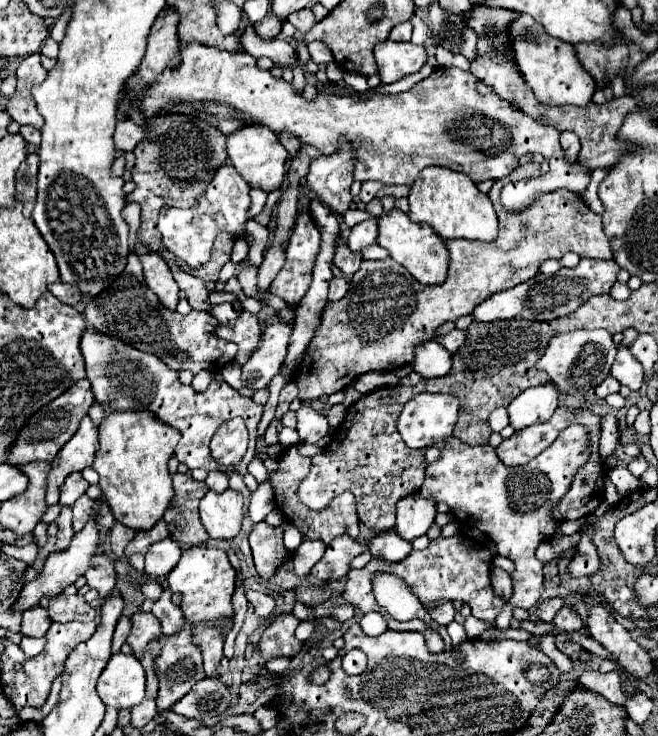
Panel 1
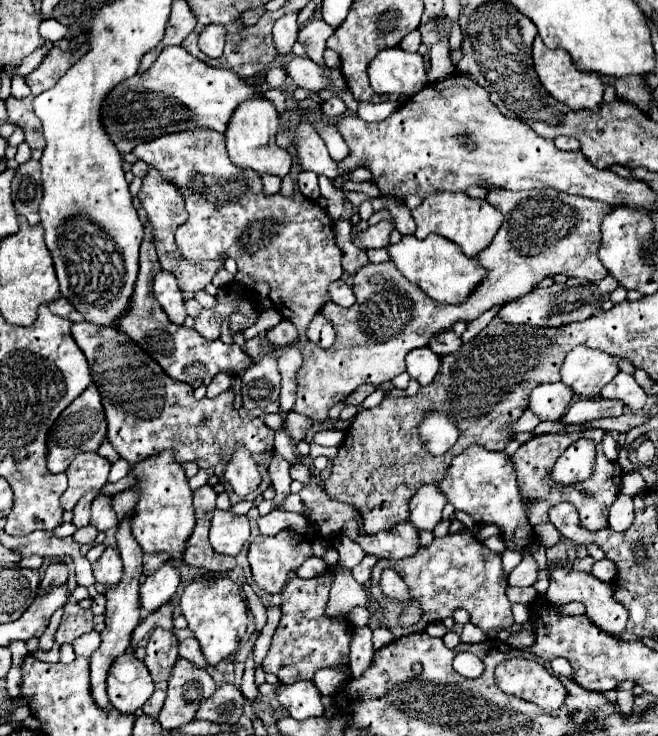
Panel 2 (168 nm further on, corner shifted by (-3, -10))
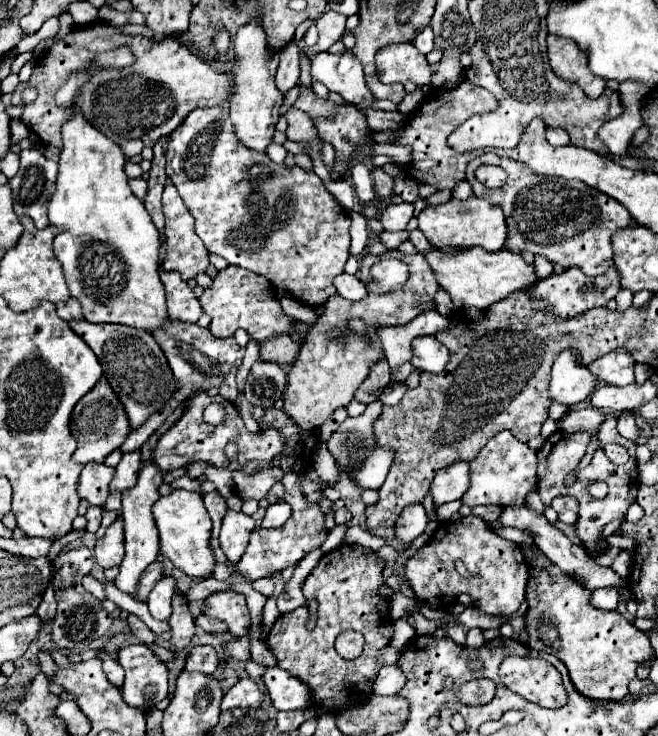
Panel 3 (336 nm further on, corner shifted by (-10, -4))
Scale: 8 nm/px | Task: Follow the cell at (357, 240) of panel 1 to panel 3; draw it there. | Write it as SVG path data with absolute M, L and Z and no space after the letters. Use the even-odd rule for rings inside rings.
M401 202L401 204L389 204L383 210L381 216L381 224L385 230L393 232L393 230L405 230L407 222L413 218L413 204L409 202Z

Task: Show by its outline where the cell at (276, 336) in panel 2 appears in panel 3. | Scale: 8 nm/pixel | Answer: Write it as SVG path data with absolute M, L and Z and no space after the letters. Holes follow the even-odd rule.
M283 334L283 336L275 336L271 340L267 340L261 348L259 348L259 360L263 362L275 362L279 366L283 364L293 364L297 354L301 350L301 342L291 340L291 336Z

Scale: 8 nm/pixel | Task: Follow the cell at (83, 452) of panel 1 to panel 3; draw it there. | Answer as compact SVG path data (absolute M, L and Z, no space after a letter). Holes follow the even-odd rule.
M95 462L85 464L79 478L79 488L77 488L79 496L85 498L89 504L103 506L109 496L109 484L113 474L115 474L115 468L109 468L105 464L95 464Z

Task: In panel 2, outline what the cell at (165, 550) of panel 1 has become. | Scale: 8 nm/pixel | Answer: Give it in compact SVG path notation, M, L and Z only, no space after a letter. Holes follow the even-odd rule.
M166 562L152 576L148 576L140 586L140 604L150 612L158 610L174 596L178 584L180 584L178 568L172 562Z

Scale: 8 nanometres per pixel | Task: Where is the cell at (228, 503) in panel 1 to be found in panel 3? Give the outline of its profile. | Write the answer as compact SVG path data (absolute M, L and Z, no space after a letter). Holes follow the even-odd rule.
M229 510L223 518L223 528L219 534L219 542L221 542L221 550L225 552L225 556L237 564L247 548L249 542L249 534L255 530L255 520L243 512L233 512Z

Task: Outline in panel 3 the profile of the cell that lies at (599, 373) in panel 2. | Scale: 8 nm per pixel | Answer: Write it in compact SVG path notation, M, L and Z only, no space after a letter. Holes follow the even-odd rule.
M619 348L615 352L595 360L593 364L589 364L589 370L599 380L613 384L613 386L627 386L627 384L635 382L633 368L635 368L635 360L625 348Z

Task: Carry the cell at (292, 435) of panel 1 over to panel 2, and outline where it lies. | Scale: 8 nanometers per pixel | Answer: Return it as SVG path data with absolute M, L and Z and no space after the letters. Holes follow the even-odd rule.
M324 430L324 432L316 432L312 440L314 440L314 444L320 444L320 446L340 446L344 440L344 432L342 430Z

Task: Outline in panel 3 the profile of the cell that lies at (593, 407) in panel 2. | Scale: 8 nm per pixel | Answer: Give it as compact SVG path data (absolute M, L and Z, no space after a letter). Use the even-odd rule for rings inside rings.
M623 412L623 414L619 416L619 434L621 434L623 438L627 438L627 440L637 442L637 438L639 438L639 428L637 428L635 418L633 418L631 412Z

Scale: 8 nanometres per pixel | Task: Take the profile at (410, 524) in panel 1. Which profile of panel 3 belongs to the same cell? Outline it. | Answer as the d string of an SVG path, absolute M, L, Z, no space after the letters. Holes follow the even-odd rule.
M459 460L437 472L431 486L433 502L435 506L441 506L453 500L461 500L467 488L469 488L469 462Z

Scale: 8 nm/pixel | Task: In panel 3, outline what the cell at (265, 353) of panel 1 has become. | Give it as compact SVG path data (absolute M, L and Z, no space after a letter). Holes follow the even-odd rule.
M255 362L247 376L245 398L251 406L271 408L285 392L287 374L281 366L271 362Z

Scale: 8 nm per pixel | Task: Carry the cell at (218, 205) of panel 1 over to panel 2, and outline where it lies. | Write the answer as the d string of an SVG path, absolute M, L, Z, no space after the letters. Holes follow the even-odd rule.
M212 130L166 134L156 140L138 144L132 150L132 154L138 160L154 166L166 180L172 180L186 198L188 220L182 224L182 228L176 230L176 246L180 248L184 260L196 264L204 260L214 260L216 256L234 258L240 272L250 274L256 282L270 284L272 288L270 300L274 302L274 310L278 310L284 318L288 318L298 328L298 340L278 350L278 370L282 374L282 390L278 396L278 404L282 414L290 412L296 396L296 374L302 366L302 348L308 344L306 326L312 322L312 316L320 312L320 308L330 300L328 284L332 284L342 276L340 258L334 256L342 252L334 244L334 222L330 220L328 212L318 204L310 204L306 196L302 196L300 192L288 198L282 194L264 196L260 176L254 170L242 170L234 166L226 154L224 136Z

